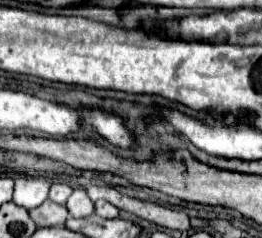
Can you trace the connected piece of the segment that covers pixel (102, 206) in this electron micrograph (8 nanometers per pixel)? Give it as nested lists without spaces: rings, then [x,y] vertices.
[[[96,201],[96,215],[104,217],[104,219],[114,219],[120,215],[120,209],[114,207],[112,203],[108,201]]]

